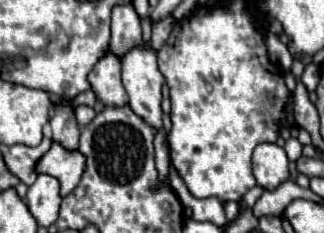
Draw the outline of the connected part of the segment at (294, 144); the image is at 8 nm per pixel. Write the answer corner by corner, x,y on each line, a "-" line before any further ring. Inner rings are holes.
290,137
290,139
286,141
284,149
286,149
286,153
288,153
288,159
290,159
290,171
292,171
292,179
294,179
294,177
298,175
296,169
294,169
294,161
302,155
302,143
300,143
296,137

